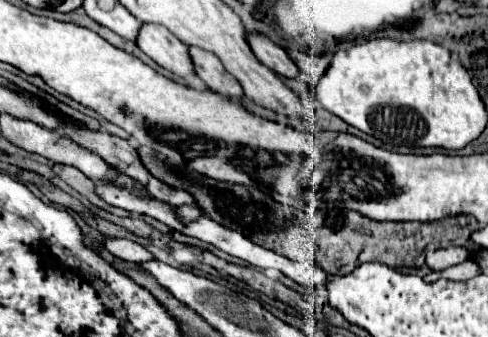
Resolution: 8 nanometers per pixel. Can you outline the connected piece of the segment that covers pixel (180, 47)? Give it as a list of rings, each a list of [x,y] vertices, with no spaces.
[[[153,23],[143,25],[139,31],[137,45],[157,65],[175,73],[177,77],[187,77],[195,73],[189,47],[161,25],[153,25]]]

